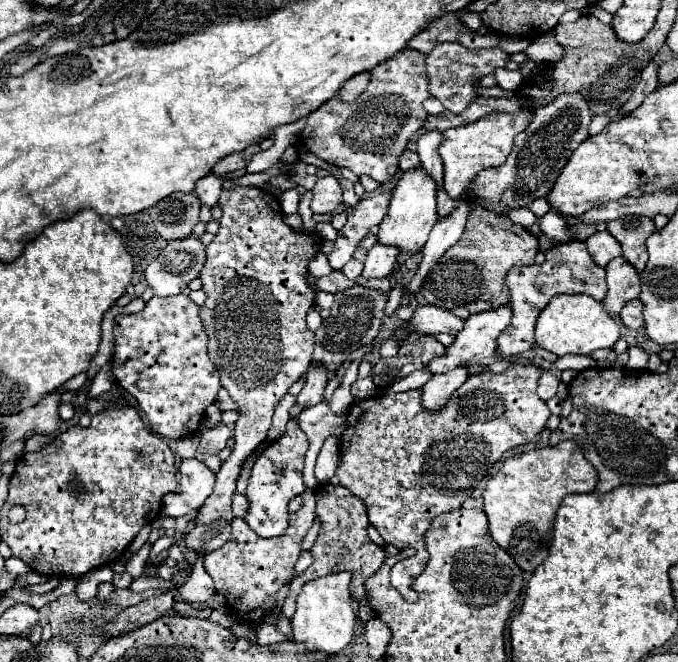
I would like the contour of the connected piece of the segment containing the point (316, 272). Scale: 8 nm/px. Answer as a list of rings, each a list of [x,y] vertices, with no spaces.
[[[318,253],[316,257],[309,263],[309,272],[317,278],[330,274],[332,269],[328,263],[327,255]]]

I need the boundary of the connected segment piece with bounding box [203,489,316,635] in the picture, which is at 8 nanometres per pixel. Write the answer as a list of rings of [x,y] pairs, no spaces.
[[[307,489],[302,497],[303,507],[297,513],[291,513],[289,529],[285,535],[273,537],[273,539],[261,539],[247,527],[247,523],[243,519],[233,519],[231,539],[221,549],[207,553],[203,559],[205,571],[213,577],[217,593],[225,595],[229,611],[239,621],[257,625],[257,623],[261,623],[263,617],[267,617],[267,613],[275,611],[277,629],[283,635],[291,633],[291,621],[279,609],[275,609],[275,597],[277,597],[277,591],[293,577],[293,567],[301,553],[299,551],[301,539],[305,537],[305,533],[309,531],[309,527],[313,525],[313,519],[315,519],[315,492]]]

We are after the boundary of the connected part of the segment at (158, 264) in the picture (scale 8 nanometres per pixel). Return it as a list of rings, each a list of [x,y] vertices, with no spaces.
[[[199,237],[169,241],[159,257],[145,269],[145,279],[157,297],[179,295],[189,281],[201,275],[205,263],[205,245]]]

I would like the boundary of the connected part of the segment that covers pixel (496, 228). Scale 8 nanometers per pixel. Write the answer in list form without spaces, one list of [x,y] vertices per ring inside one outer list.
[[[475,207],[467,219],[467,227],[459,243],[455,243],[433,267],[421,293],[427,303],[441,309],[465,307],[469,313],[491,311],[509,305],[509,289],[505,285],[507,271],[515,265],[535,263],[539,239],[509,217],[495,215],[483,207]]]

